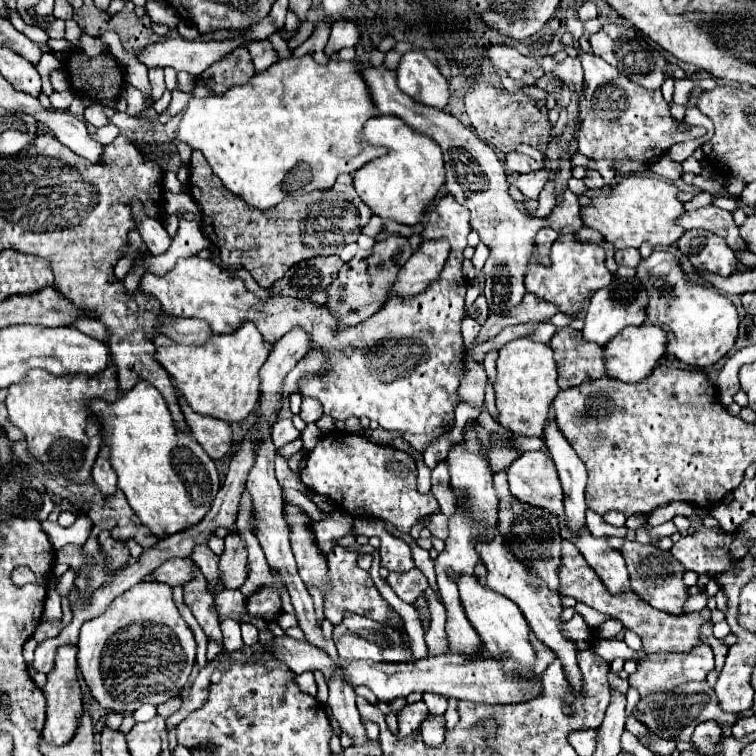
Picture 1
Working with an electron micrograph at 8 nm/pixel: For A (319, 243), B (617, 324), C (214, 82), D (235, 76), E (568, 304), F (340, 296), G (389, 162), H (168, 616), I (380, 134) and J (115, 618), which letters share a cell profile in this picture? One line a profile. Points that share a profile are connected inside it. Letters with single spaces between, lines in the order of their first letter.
A
B
C D
E
F
G I
H J

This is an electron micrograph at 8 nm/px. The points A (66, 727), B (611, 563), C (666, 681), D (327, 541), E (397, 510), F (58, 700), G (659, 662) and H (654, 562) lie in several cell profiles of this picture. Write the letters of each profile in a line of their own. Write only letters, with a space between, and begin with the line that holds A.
A F
B
C G
D
E
H

